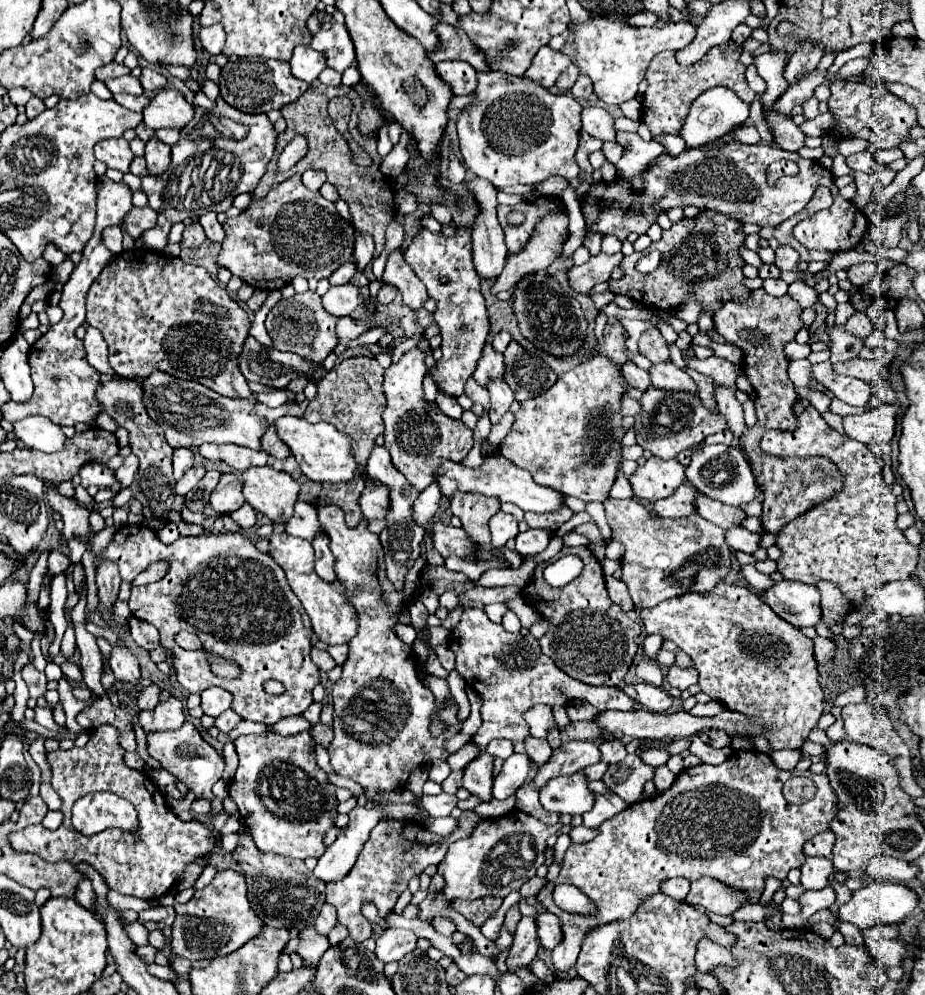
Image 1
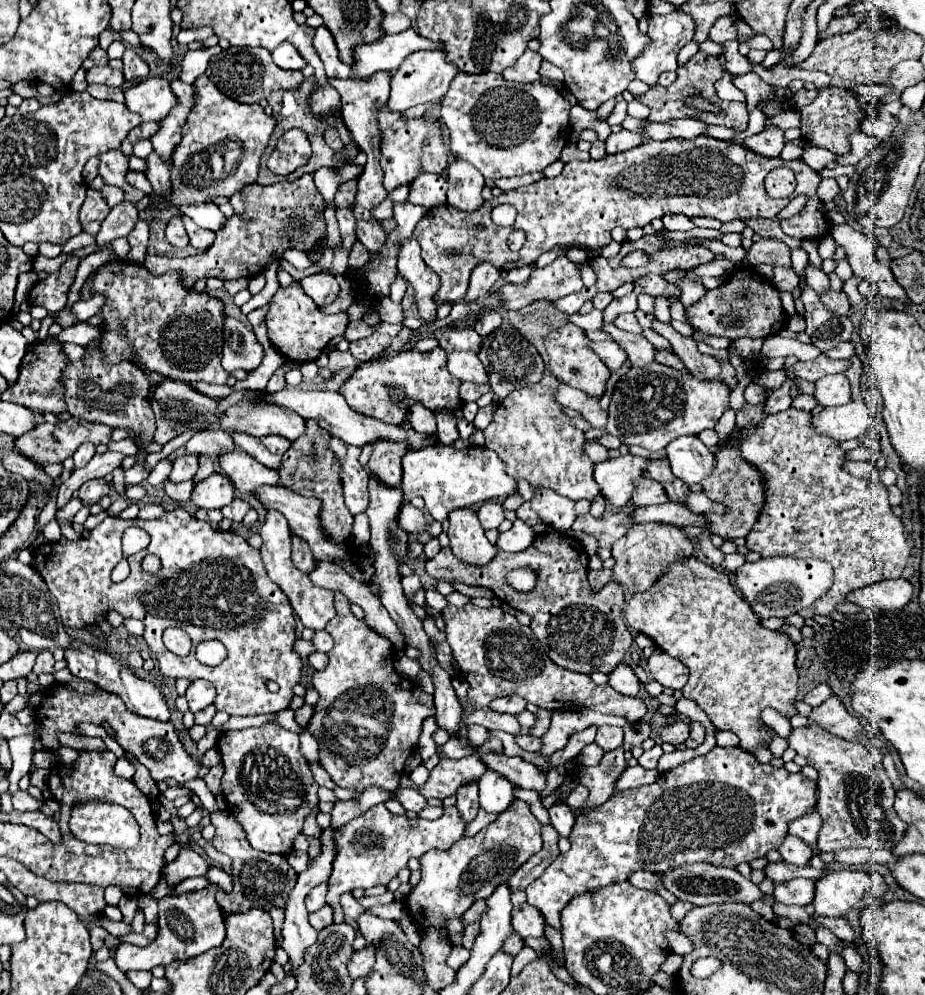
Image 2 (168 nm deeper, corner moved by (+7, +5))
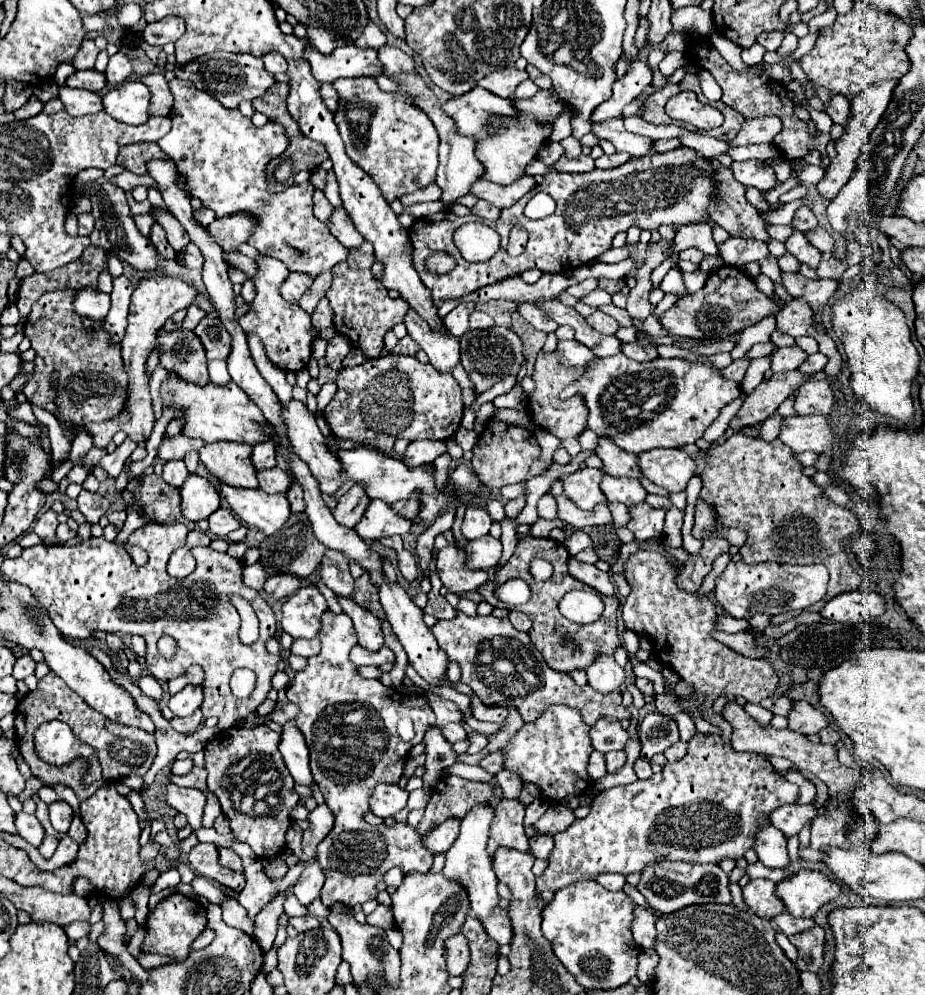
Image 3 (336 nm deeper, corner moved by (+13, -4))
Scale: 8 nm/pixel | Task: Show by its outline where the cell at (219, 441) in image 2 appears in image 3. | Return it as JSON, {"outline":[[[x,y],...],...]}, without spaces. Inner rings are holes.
{"outline":[[[174,435],[174,437],[164,437],[162,443],[158,445],[158,459],[170,461],[170,459],[182,459],[184,453],[188,451],[198,451],[202,447],[202,439],[190,439],[184,435]]]}

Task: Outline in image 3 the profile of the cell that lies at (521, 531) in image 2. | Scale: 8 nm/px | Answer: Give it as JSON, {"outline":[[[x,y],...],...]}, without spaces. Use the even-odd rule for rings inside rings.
{"outline":[[[484,535],[484,537],[468,541],[462,547],[462,551],[466,553],[466,567],[486,571],[498,563],[500,553],[502,553],[502,543],[500,543],[500,539]]]}

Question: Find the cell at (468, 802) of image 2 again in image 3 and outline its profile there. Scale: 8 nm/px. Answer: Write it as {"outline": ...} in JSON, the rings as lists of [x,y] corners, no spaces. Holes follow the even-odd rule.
{"outline":[[[448,819],[446,823],[438,825],[434,831],[430,831],[424,839],[422,845],[432,853],[432,855],[440,855],[446,853],[450,849],[450,845],[456,841],[460,831],[460,819]]]}

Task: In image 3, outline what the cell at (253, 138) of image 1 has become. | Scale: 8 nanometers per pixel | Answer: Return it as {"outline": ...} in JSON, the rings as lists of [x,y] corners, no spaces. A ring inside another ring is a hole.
{"outline":[[[172,79],[168,87],[174,95],[170,113],[172,129],[158,145],[176,163],[176,169],[186,175],[188,191],[198,197],[206,209],[212,209],[220,219],[250,213],[250,217],[256,219],[256,231],[252,231],[248,245],[280,259],[290,271],[306,273],[316,279],[320,273],[346,261],[348,249],[342,247],[312,213],[312,183],[294,183],[282,193],[272,193],[266,187],[268,163],[280,157],[288,147],[288,137],[280,123],[268,121],[264,127],[254,127],[250,117],[240,115],[238,109],[222,107],[190,81]]]}

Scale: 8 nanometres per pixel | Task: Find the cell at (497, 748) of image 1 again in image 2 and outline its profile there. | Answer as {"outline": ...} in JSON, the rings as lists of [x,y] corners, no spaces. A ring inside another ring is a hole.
{"outline":[[[468,726],[468,738],[470,738],[470,742],[478,748],[478,746],[482,746],[486,740],[490,740],[492,734],[490,734],[490,730],[484,728],[484,726]]]}

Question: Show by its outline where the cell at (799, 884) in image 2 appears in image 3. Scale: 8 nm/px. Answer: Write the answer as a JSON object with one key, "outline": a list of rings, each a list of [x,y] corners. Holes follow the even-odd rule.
{"outline":[[[750,879],[750,883],[742,887],[744,903],[750,907],[752,913],[764,919],[772,919],[774,915],[784,911],[784,903],[780,903],[780,899],[776,897],[774,887],[776,885],[766,879]]]}

